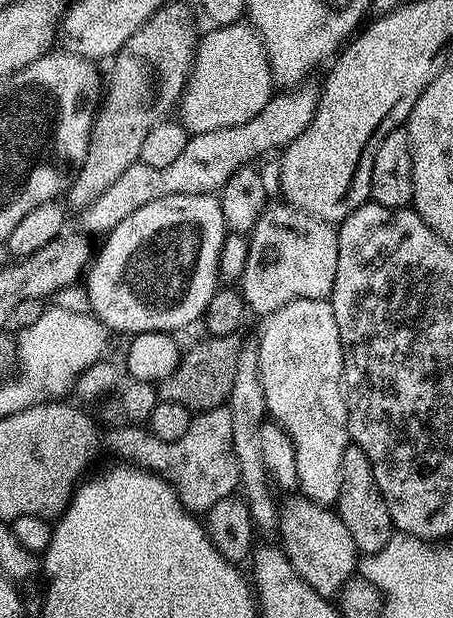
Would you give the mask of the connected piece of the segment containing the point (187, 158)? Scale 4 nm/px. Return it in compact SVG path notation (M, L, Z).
M307 81L299 86L282 89L271 94L268 105L264 105L264 109L260 109L260 113L256 113L256 117L252 117L252 121L244 121L244 125L216 129L212 133L190 135L188 145L184 145L180 157L176 157L176 161L172 161L172 165L164 165L164 169L155 169L152 165L144 165L139 162L128 165L128 169L124 169L123 175L114 184L108 185L108 189L104 189L104 193L100 193L100 197L96 201L92 201L81 210L83 227L81 230L87 236L99 235L102 237L112 229L116 229L116 225L120 225L120 221L124 221L124 217L132 217L132 213L136 213L136 209L141 209L152 201L160 201L164 197L173 195L212 195L221 192L222 186L228 181L228 177L232 177L232 173L236 173L236 169L251 166L255 161L266 157L261 157L261 155L266 155L269 151L281 152L289 143L296 141L296 137L300 137L300 133L304 133L304 129L308 129L318 108L320 94L319 88L315 84L313 87L312 84L313 82Z

